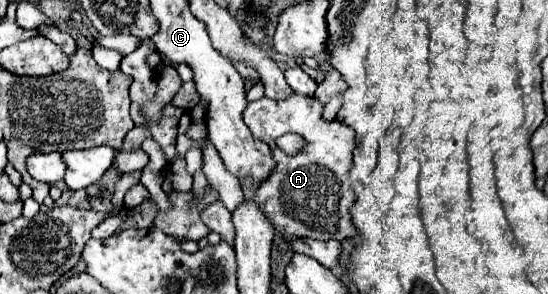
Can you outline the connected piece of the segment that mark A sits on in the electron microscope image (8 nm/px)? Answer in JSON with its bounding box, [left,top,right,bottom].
[243,94,355,240]

